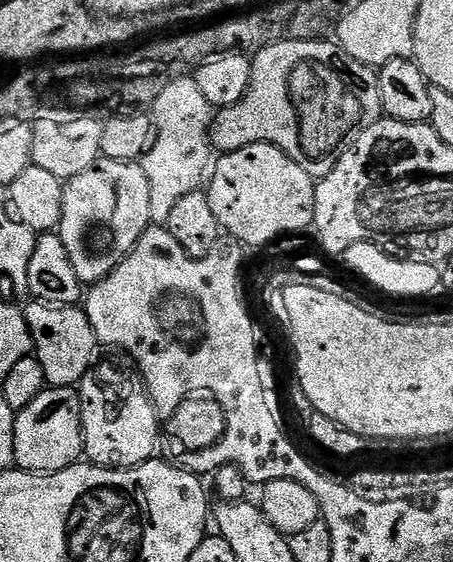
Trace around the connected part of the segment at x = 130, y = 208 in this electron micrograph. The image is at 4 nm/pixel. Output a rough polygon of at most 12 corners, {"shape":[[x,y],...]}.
{"shape":[[139,161],[64,182],[58,233],[82,284],[153,225]]}

